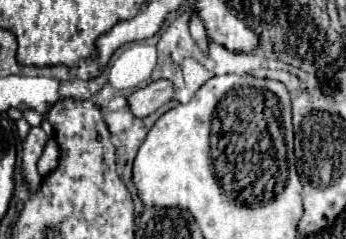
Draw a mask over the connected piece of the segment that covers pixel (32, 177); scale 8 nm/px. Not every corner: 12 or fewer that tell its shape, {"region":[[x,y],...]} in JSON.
{"region":[[31,128],[23,144],[23,176],[29,192],[39,188],[37,160],[45,148],[43,128]]}

